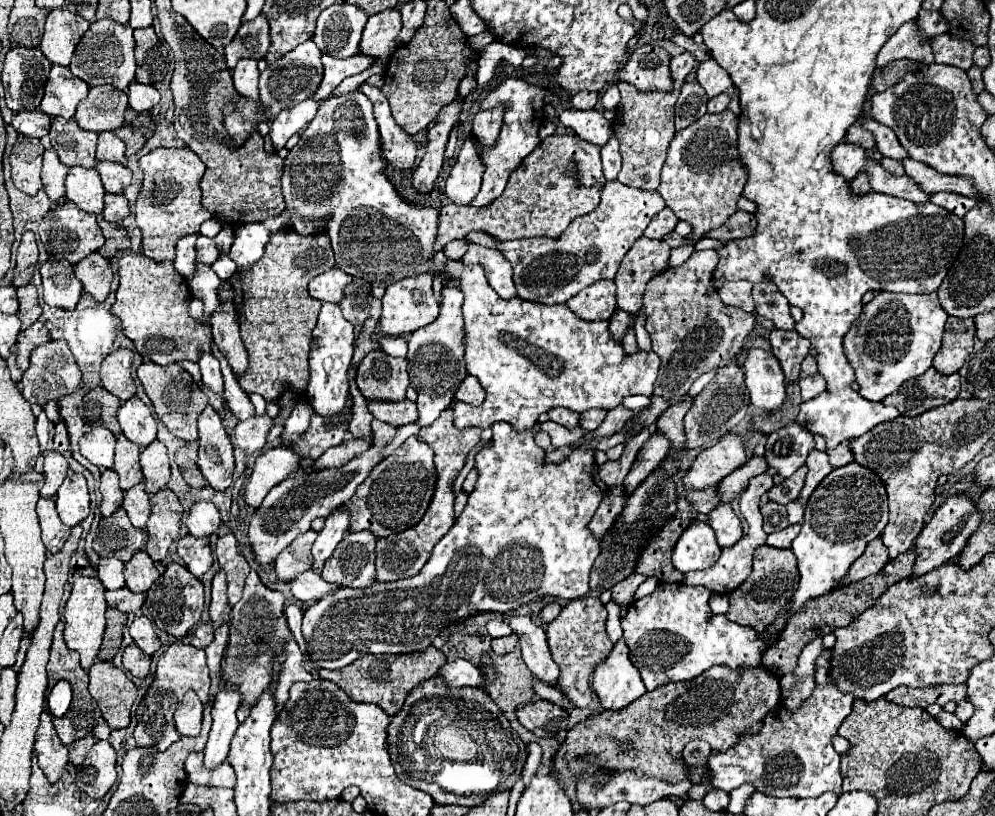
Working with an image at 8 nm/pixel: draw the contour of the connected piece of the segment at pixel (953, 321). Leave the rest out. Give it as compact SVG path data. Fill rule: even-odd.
M950 316L946 322L942 348L934 356L932 366L944 376L958 372L962 368L962 364L966 362L966 358L972 354L974 336L976 336L976 326L974 326L972 318L958 320L958 318Z

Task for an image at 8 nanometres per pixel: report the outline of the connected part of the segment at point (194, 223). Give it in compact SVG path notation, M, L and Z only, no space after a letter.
M156 148L142 156L138 164L144 172L144 182L136 198L134 216L142 232L142 252L156 262L172 260L176 242L186 234L196 234L200 224L212 218L200 204L200 180L206 166L188 148Z

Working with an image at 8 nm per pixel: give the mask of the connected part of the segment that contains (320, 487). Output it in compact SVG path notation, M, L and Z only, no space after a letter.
M372 420L372 434L374 434L372 448L366 450L362 456L350 460L348 464L338 466L338 468L328 468L328 470L316 470L310 474L296 474L296 476L286 478L284 482L276 484L266 494L262 506L256 510L256 514L248 526L250 546L252 546L252 552L258 560L258 564L270 566L274 562L274 558L286 546L290 546L290 542L298 534L304 534L306 530L310 530L310 522L316 516L326 518L332 510L336 510L338 506L342 506L346 500L352 498L352 494L356 492L356 486L362 484L366 474L372 470L372 466L376 466L382 460L380 452L386 446L386 442L396 434L396 428L386 422Z

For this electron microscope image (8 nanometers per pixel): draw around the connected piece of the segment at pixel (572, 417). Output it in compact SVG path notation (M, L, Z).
M558 408L558 410L548 410L548 418L564 428L574 428L580 422L580 414L566 410L566 408Z

